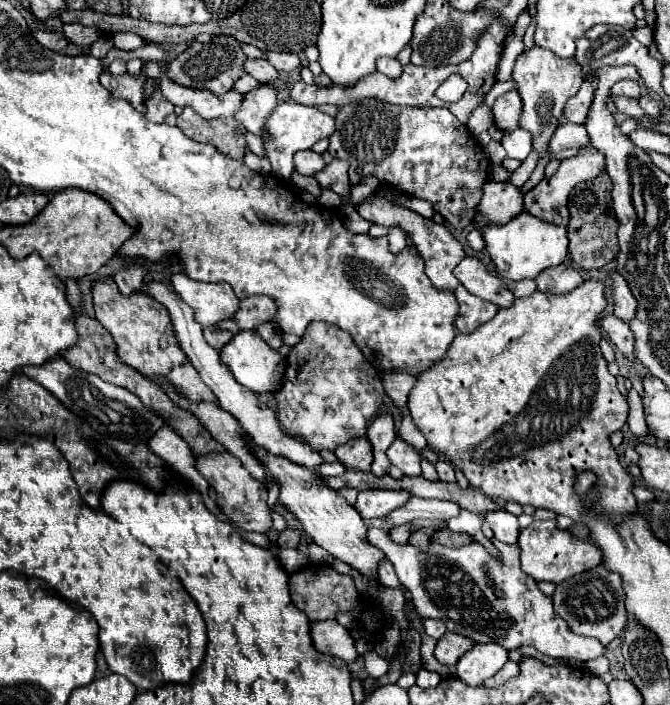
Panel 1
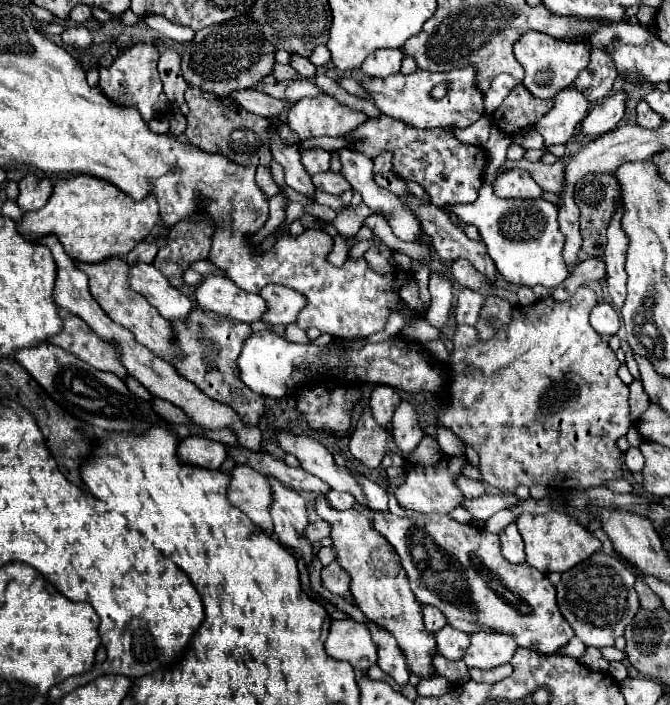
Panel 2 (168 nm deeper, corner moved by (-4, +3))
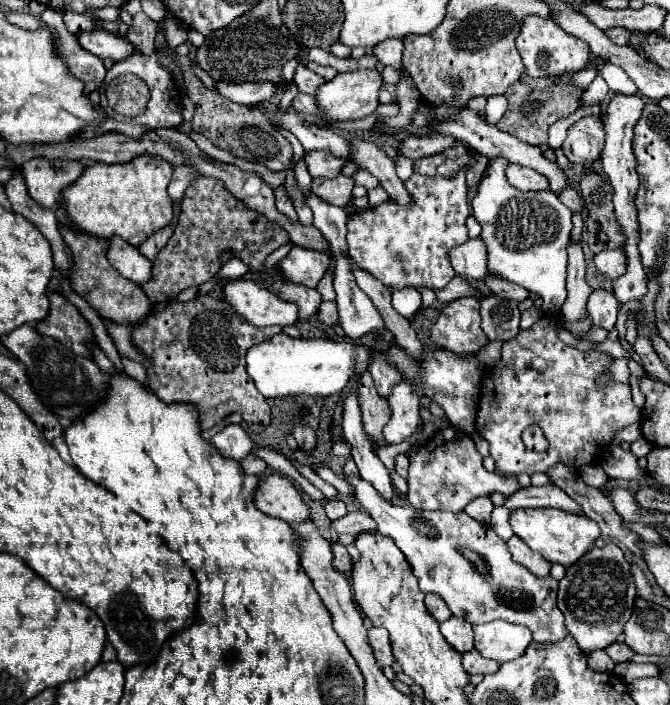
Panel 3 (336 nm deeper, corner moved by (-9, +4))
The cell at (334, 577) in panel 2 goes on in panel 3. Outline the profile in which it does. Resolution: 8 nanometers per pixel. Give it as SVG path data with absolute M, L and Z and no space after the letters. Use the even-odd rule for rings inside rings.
M334 542L332 552L334 552L334 566L338 568L338 572L350 574L352 572L352 558L350 558L346 546L342 546L340 542Z

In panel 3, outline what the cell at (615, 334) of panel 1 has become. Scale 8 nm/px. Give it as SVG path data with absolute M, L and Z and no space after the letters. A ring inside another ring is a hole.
M604 288L592 290L592 294L588 298L588 314L590 314L594 326L612 330L616 324L616 316L618 316L616 296Z

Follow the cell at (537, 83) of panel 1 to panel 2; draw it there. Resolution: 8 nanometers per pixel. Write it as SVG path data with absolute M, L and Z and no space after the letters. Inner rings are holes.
M525 33L515 43L515 59L525 69L523 85L531 91L537 99L553 99L561 89L573 85L577 75L589 65L591 49L585 43L573 43L565 39L553 39L543 33Z

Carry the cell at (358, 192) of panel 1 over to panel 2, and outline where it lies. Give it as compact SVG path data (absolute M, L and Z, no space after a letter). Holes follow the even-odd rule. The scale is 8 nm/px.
M381 153L381 157L375 157L375 167L373 167L373 173L379 175L379 173L385 173L385 171L391 171L391 157L389 153Z

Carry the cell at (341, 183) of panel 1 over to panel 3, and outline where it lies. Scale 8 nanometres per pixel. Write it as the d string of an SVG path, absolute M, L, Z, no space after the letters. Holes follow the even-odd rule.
M344 174L330 178L330 180L328 178L314 178L312 180L312 192L320 200L326 200L328 204L334 204L340 208L346 208L352 202L352 188L354 188L352 178L348 178Z

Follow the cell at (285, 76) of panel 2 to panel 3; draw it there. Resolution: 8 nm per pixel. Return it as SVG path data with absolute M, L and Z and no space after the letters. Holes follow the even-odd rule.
M300 64L298 70L296 70L296 74L294 74L294 82L296 82L296 86L298 86L300 92L314 94L318 90L318 86L322 82L326 82L326 80L322 80L322 76L318 76L316 72L312 72L312 70L308 70L306 66Z

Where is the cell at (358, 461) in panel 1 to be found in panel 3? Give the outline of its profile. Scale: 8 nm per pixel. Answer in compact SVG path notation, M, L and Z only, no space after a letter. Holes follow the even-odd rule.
M364 372L360 376L360 386L358 386L358 396L360 396L360 408L362 408L362 418L364 418L364 430L368 436L376 438L378 446L386 446L386 440L382 438L382 428L390 420L390 406L384 396L378 394L374 388L370 372Z

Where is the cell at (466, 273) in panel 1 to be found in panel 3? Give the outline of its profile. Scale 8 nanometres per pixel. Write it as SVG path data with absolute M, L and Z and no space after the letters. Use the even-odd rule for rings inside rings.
M470 238L460 246L454 246L448 252L450 264L454 272L462 278L470 280L480 280L486 278L486 244L482 244L480 238Z

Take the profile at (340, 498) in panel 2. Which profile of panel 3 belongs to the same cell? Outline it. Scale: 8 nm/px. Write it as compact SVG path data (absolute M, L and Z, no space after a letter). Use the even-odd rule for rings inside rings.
M334 498L334 500L328 500L324 504L324 510L326 510L326 516L334 522L346 514L346 504L340 498Z

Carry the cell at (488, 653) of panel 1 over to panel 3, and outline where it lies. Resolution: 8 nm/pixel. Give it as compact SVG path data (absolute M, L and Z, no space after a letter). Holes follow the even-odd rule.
M492 620L474 626L474 636L474 648L484 658L492 658L500 664L522 656L522 652L532 642L532 632L526 626L510 624L504 620Z

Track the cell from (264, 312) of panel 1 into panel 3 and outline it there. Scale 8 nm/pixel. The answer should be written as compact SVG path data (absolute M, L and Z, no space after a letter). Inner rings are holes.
M276 282L270 286L270 292L274 292L286 302L294 302L298 306L300 320L314 316L322 302L322 296L316 288L306 288L304 284L294 284L294 282Z

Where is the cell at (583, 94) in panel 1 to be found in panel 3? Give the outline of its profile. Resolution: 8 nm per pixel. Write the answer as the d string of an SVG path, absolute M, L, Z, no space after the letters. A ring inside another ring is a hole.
M610 28L606 30L606 36L614 40L616 44L626 44L626 40L630 40L630 30L628 28Z

